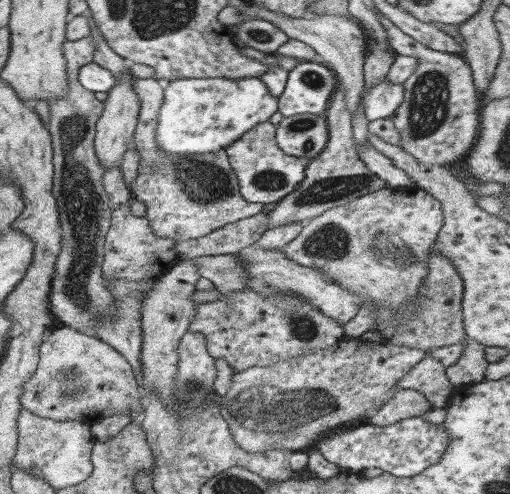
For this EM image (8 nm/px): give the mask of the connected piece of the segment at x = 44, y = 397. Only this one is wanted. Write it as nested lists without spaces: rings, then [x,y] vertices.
[[[63,326],[47,331],[39,345],[39,360],[33,375],[23,383],[23,391],[19,393],[19,404],[23,409],[43,418],[56,421],[76,420],[92,425],[113,413],[129,413],[131,422],[141,420],[144,408],[139,404],[136,379],[130,364],[109,344],[105,344],[96,336],[86,335]]]

